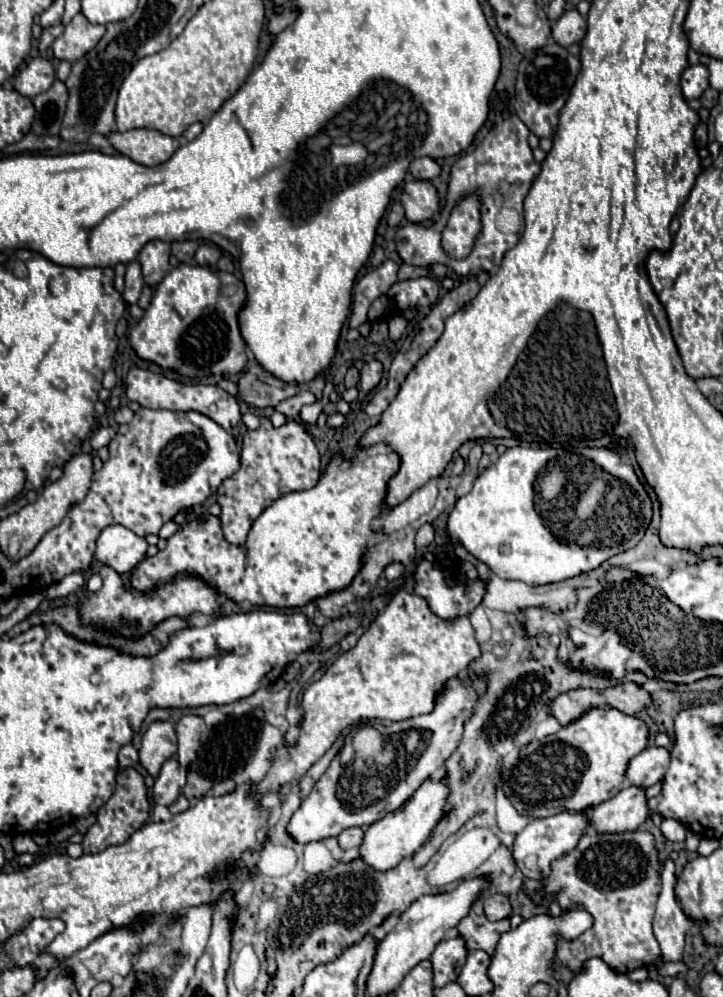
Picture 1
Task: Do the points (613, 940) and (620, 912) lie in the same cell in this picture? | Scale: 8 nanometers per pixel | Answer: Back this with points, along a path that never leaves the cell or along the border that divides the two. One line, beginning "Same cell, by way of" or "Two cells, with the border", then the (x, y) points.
Same cell, by way of (616, 936)

